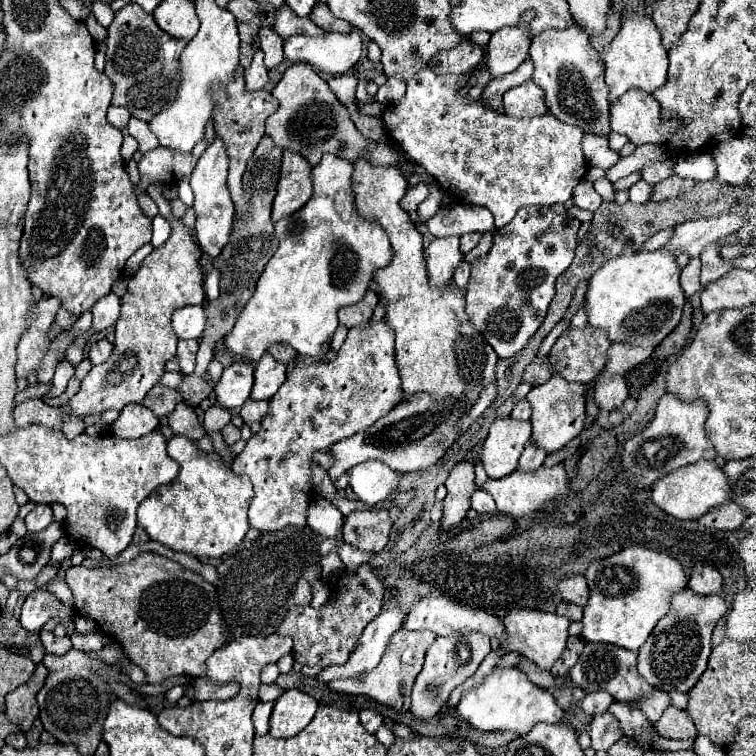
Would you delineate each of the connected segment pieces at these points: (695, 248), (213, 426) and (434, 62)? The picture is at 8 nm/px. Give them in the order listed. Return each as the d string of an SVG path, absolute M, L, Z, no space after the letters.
M719 216L697 218L697 220L687 220L687 222L675 224L675 226L673 226L673 236L671 236L671 240L663 246L663 250L671 252L671 254L685 252L687 256L699 256L705 246L717 242L719 238L725 238L725 236L733 234L733 232L737 230L737 224L741 224L741 222L735 222L735 216L733 216L733 220L721 220L721 226L719 226Z
M209 406L205 410L203 427L207 432L221 431L231 421L231 413L228 409L219 406Z
M467 40L461 46L441 52L435 58L431 58L431 70L435 74L469 74L473 70L479 68L479 64L483 62L483 50Z

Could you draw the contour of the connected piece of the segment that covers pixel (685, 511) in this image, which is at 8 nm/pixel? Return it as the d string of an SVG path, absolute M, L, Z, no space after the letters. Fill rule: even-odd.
M701 460L697 464L681 466L667 476L659 478L651 488L651 500L669 516L679 520L695 520L705 514L713 506L721 506L731 500L729 496L729 482L723 470L713 460Z

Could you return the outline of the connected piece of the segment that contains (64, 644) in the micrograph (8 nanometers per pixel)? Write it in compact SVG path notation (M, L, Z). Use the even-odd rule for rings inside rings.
M41 630L41 642L49 654L65 654L67 650L71 650L69 636L57 638L53 632L47 632L47 630Z

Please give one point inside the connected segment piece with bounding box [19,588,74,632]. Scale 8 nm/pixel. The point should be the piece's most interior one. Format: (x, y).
(40, 606)

